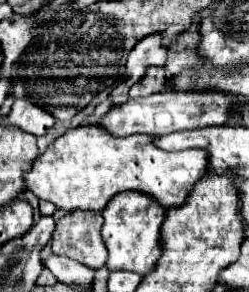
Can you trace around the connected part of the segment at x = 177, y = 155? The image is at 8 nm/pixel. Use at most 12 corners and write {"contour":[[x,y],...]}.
{"contour":[[70,128],[24,174],[58,210],[104,210],[124,190],[178,206],[202,150]]}

